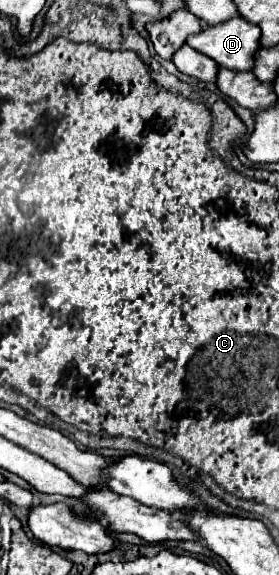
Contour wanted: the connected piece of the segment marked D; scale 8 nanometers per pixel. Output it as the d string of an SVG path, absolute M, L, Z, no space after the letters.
M234 17L222 25L204 25L202 31L190 35L186 43L214 59L218 65L234 71L250 71L254 65L254 53L260 47L258 39L258 25Z

